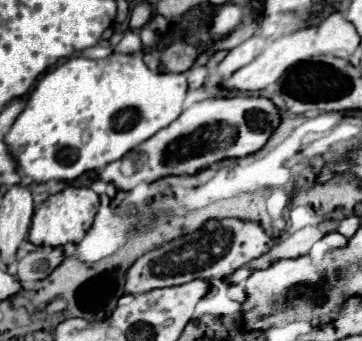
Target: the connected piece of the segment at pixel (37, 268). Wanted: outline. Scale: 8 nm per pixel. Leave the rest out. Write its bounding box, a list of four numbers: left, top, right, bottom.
[18,247,64,281]

